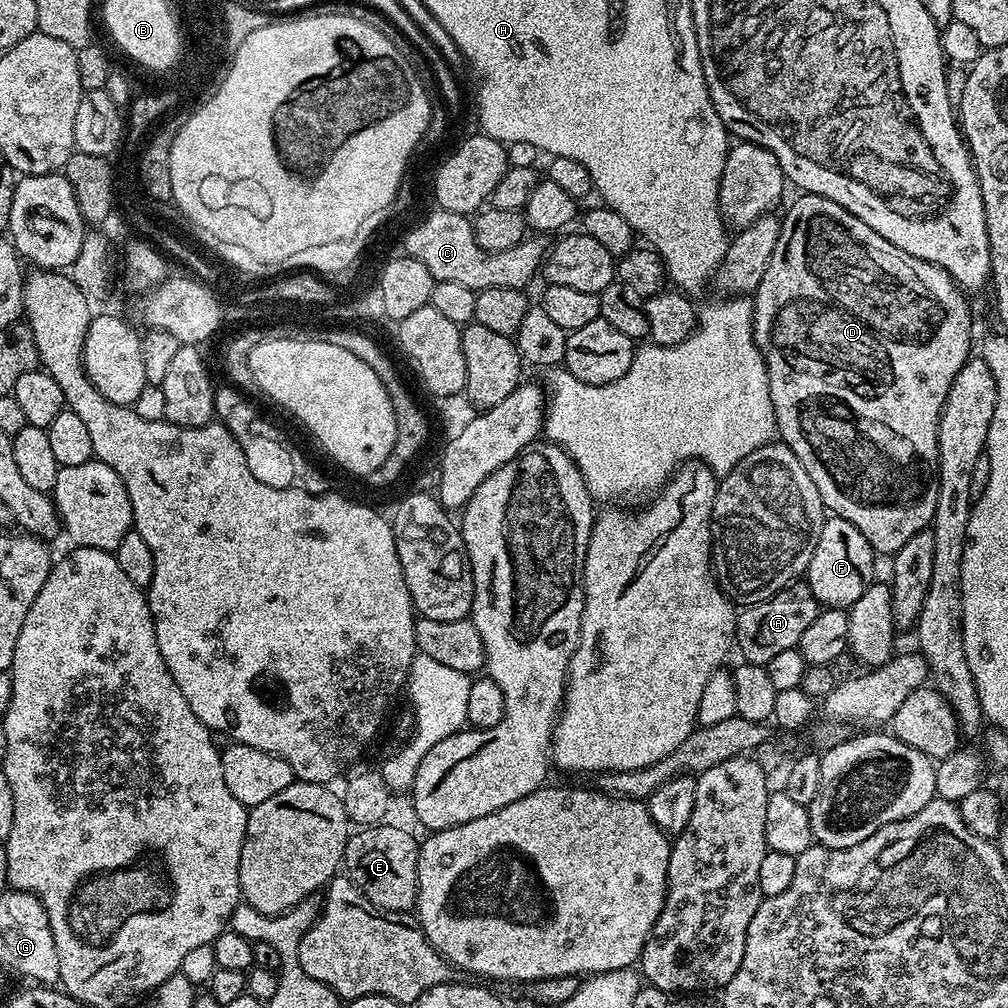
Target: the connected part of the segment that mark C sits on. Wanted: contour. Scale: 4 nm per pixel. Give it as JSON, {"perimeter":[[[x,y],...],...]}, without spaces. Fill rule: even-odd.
{"perimeter":[[[435,210],[413,225],[412,237],[402,244],[403,251],[412,256],[437,280],[458,282],[462,286],[474,289],[482,288],[518,288],[527,289],[542,268],[546,255],[546,244],[543,239],[526,238],[518,246],[501,252],[487,252],[478,246],[474,238],[472,220],[457,212]]]}

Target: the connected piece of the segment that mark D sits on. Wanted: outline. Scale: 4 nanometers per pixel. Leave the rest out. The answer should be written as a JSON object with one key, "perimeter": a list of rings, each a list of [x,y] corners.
{"perimeter":[[[811,194],[797,197],[789,206],[788,213],[783,213],[778,246],[774,246],[770,266],[766,266],[766,274],[762,274],[762,282],[756,287],[752,300],[752,333],[766,362],[776,431],[779,439],[790,450],[794,450],[798,462],[806,466],[806,474],[810,474],[814,486],[818,486],[818,494],[822,494],[825,509],[831,515],[840,516],[858,526],[866,542],[870,542],[873,552],[893,554],[909,542],[914,534],[931,525],[934,510],[938,506],[938,426],[950,386],[958,370],[962,370],[964,363],[973,355],[972,312],[964,297],[967,295],[946,269],[922,258],[914,258],[914,254],[906,254],[906,250],[898,250],[898,246],[886,242],[882,234],[870,230],[862,218],[850,214],[850,210],[838,206],[838,202],[830,202],[830,198]]]}

